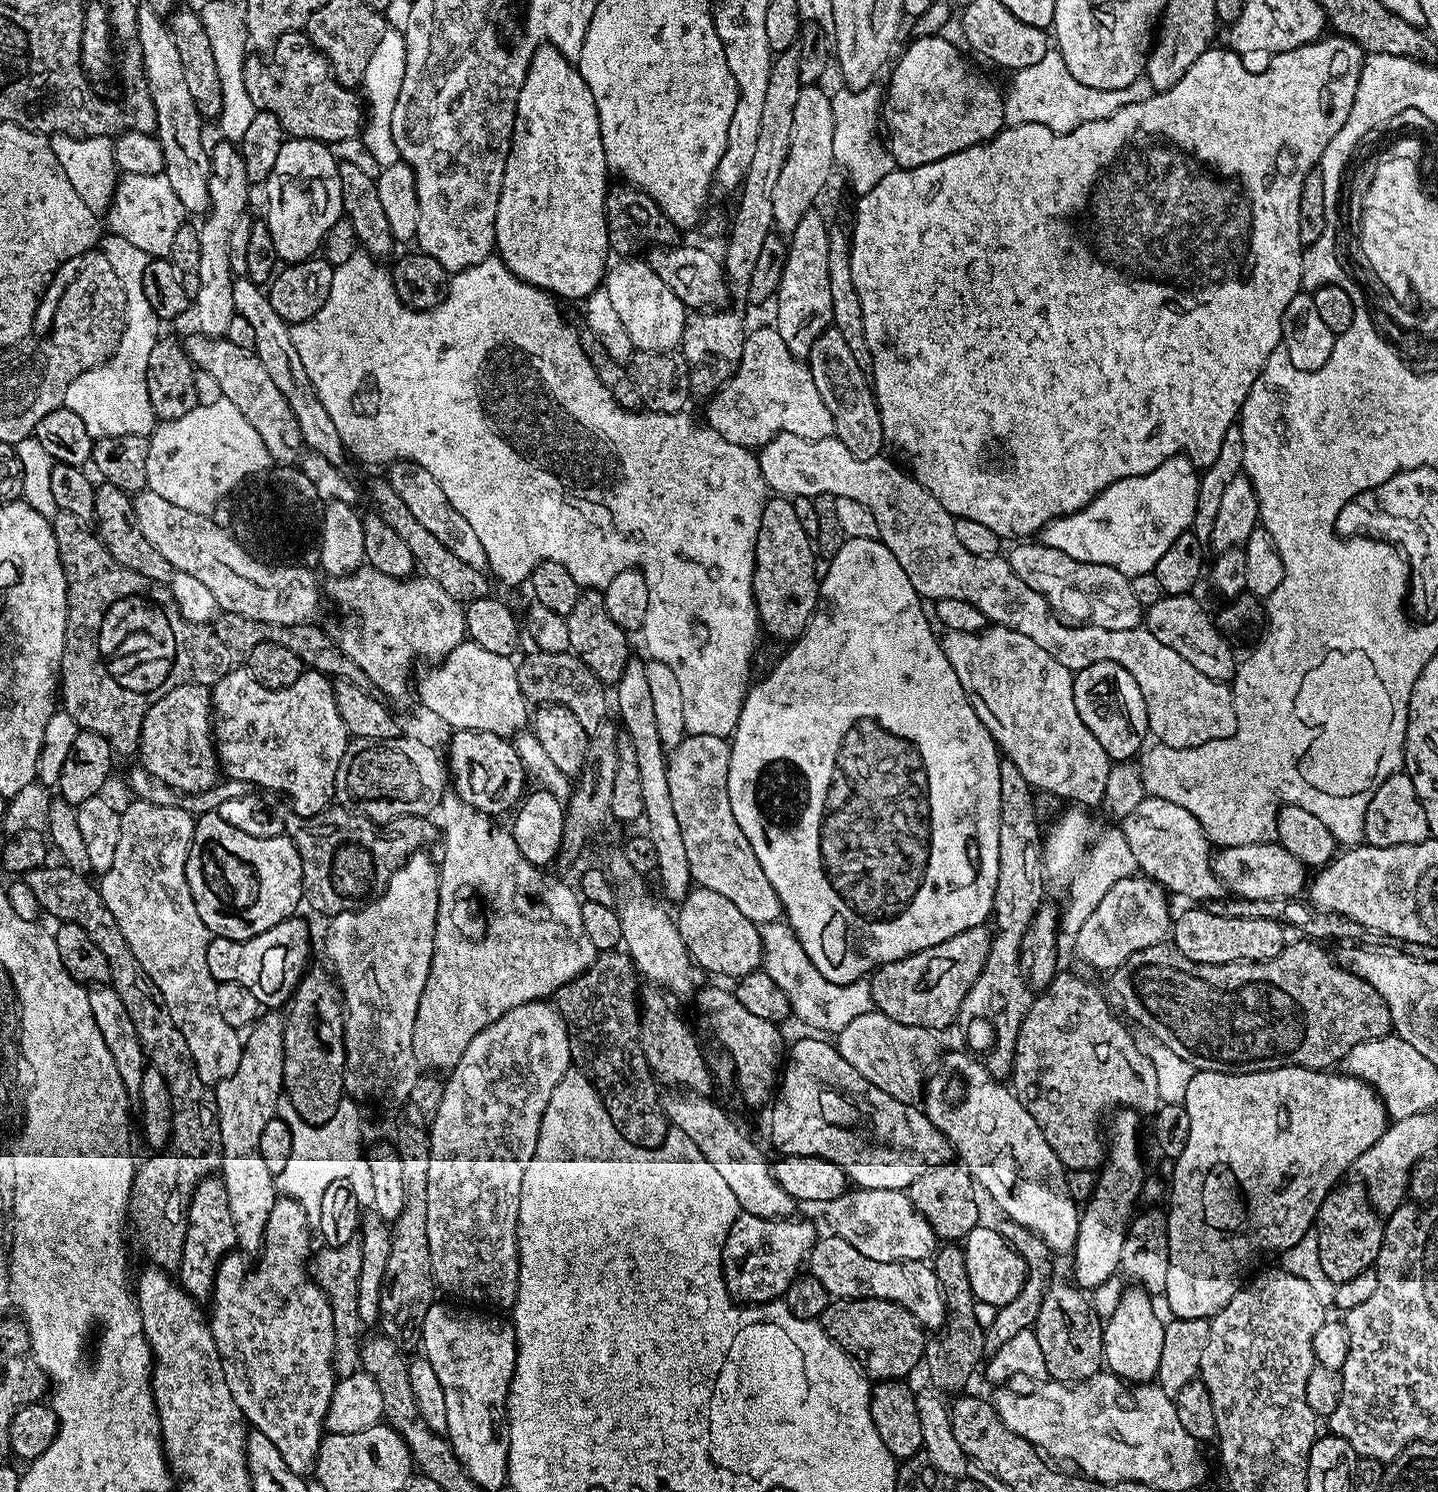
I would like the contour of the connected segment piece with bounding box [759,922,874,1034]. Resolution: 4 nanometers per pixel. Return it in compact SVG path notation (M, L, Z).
M787 923L762 924L759 929L763 948L763 971L768 972L770 978L774 978L774 982L778 982L778 986L786 994L793 1017L797 1016L802 1023L817 1028L812 1029L817 1033L835 1034L841 1032L849 1022L854 1022L858 1014L873 1011L872 986L867 979L838 984L830 982L822 978L822 974L818 974L806 950L802 950L802 942L798 942Z

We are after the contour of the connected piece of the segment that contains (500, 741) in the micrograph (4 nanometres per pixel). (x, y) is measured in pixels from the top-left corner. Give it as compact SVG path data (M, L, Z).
M489 732L451 733L452 741L446 752L446 772L450 777L450 788L458 794L462 802L474 806L474 810L485 812L487 816L499 817L499 812L511 813L525 795L526 773L522 758L518 758L515 743L511 739Z

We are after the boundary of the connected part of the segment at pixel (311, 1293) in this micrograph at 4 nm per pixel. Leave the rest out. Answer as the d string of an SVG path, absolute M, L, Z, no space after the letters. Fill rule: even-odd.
M287 1198L277 1199L266 1222L262 1255L256 1264L256 1272L248 1272L243 1255L225 1256L216 1271L216 1283L212 1285L210 1297L212 1337L222 1358L226 1386L230 1386L234 1402L238 1402L238 1410L255 1431L266 1434L266 1438L278 1446L288 1469L301 1474L313 1471L320 1441L326 1435L324 1419L330 1410L330 1398L338 1379L332 1368L336 1337L334 1314L326 1294L316 1285L310 1271L308 1247L312 1244L312 1236L308 1231L310 1225L302 1206Z

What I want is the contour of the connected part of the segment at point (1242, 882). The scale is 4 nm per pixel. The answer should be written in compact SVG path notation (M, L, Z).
M1278 842L1220 848L1212 857L1212 873L1233 897L1242 899L1291 900L1305 891L1310 880L1305 864L1298 862L1298 858Z

